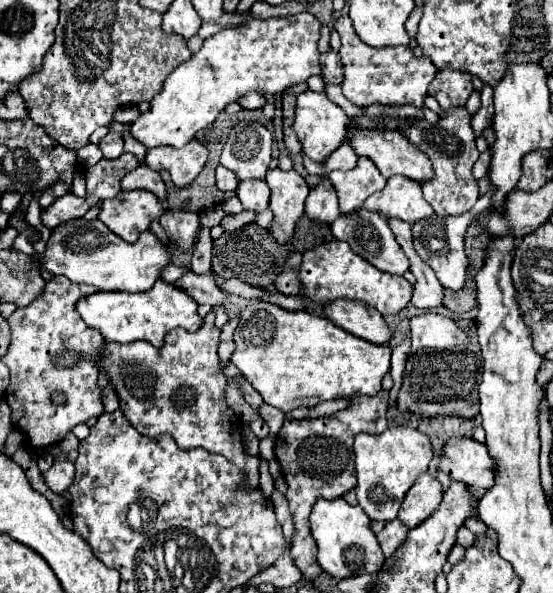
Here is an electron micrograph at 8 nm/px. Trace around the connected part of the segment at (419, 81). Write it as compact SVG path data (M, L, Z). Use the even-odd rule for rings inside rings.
M339 16L333 26L341 36L341 64L343 64L343 94L349 102L357 106L371 106L371 104L413 104L417 108L423 106L427 96L427 88L437 74L435 64L427 60L427 56L417 58L409 44L405 46L385 46L373 48L359 40L353 30L349 16Z

